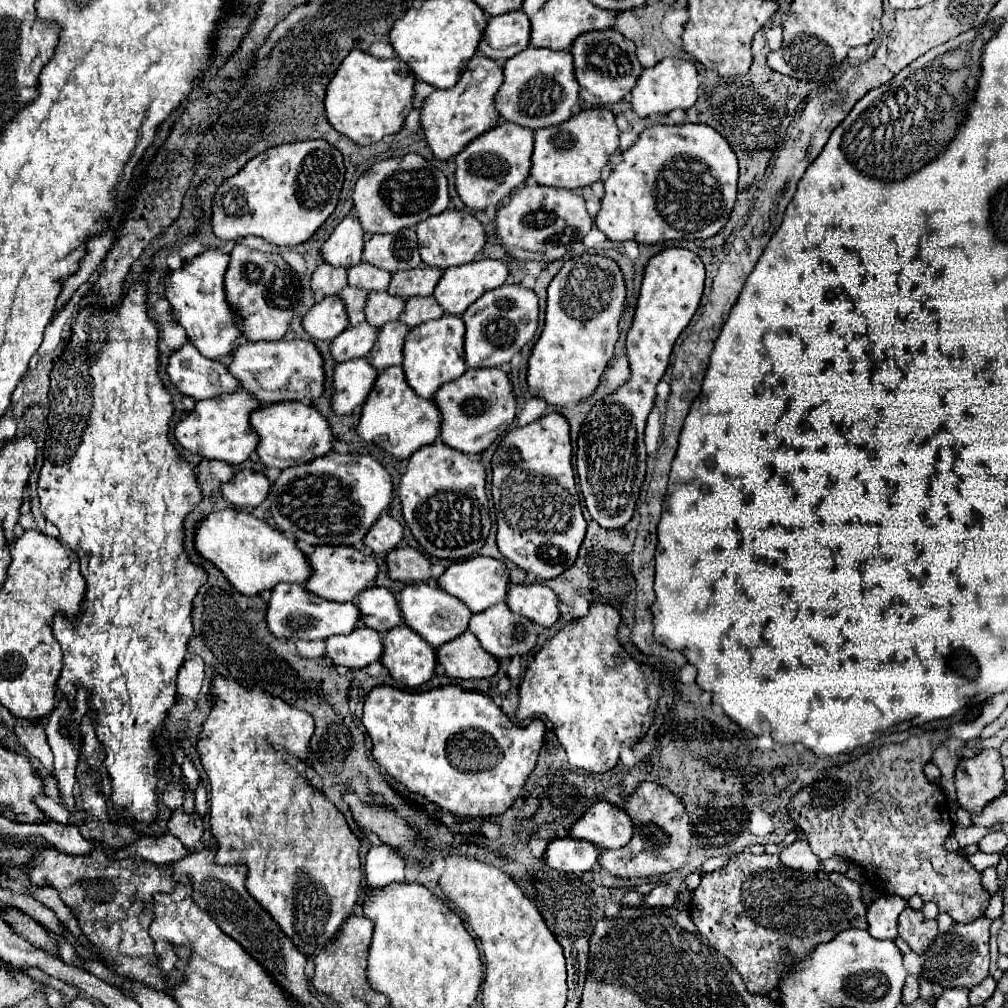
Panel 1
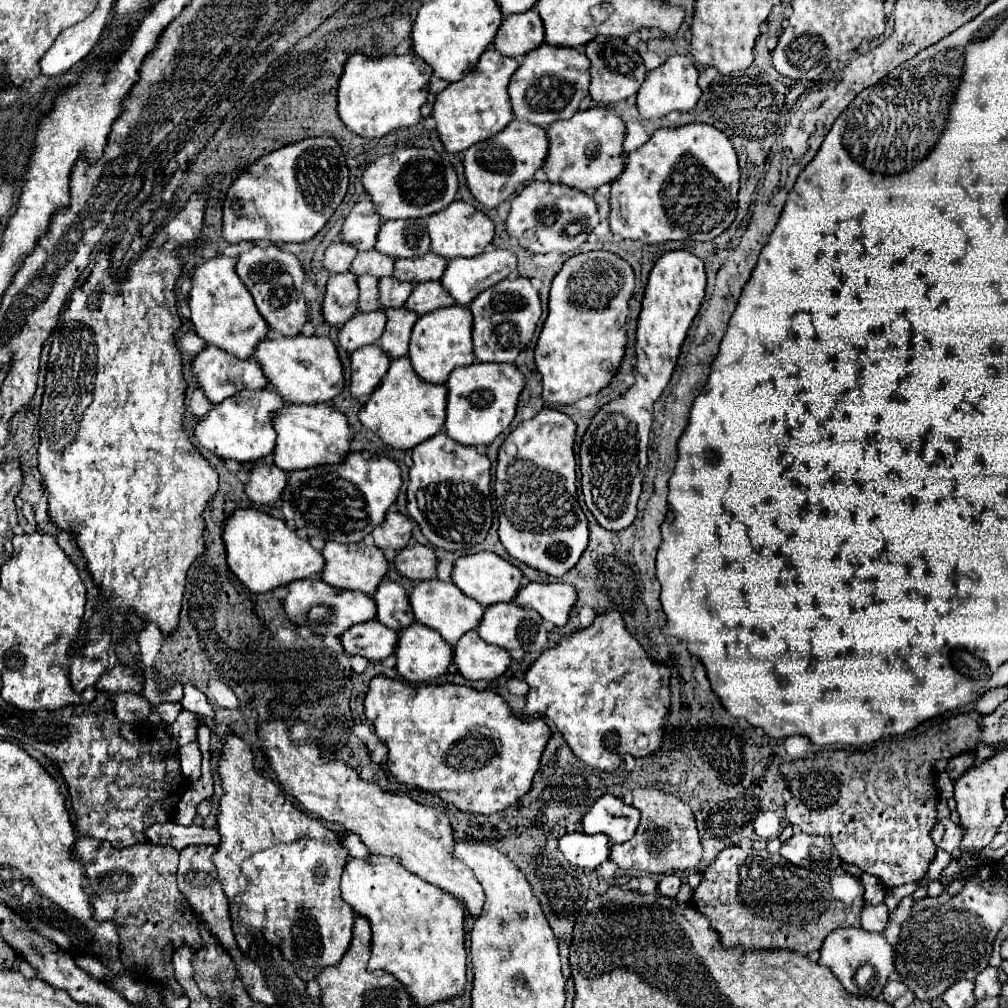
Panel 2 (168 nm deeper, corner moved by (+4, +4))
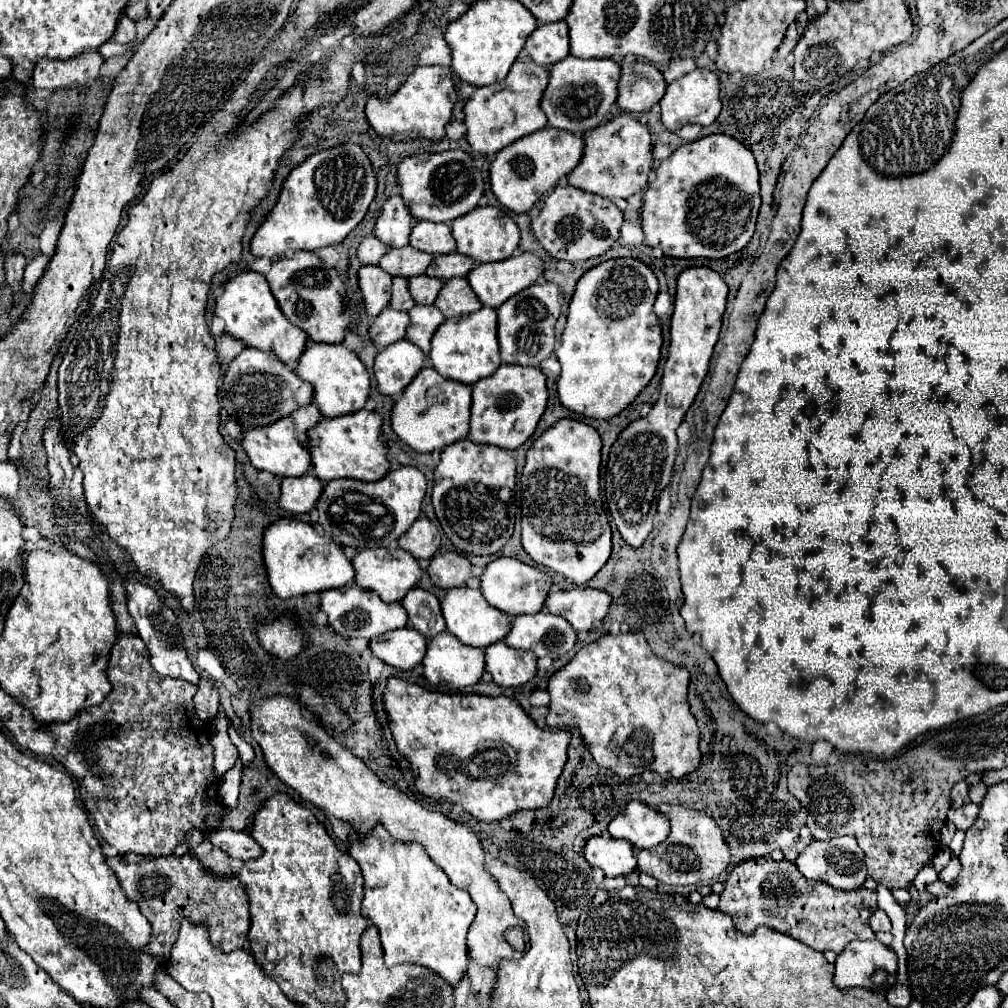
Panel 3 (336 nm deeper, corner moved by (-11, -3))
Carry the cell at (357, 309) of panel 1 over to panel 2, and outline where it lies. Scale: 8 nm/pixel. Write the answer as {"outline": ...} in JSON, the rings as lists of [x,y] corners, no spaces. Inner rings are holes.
{"outline":[[[369,275],[357,277],[357,287],[359,287],[359,311],[375,311],[379,309],[377,305],[377,279]]]}

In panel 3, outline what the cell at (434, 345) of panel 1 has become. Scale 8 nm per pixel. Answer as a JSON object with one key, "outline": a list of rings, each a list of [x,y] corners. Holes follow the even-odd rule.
{"outline":[[[480,308],[478,312],[466,314],[462,318],[446,320],[432,338],[432,350],[428,354],[432,366],[444,376],[464,384],[474,384],[480,378],[488,378],[496,372],[502,364],[500,360],[500,346],[496,336],[496,310],[494,308]]]}

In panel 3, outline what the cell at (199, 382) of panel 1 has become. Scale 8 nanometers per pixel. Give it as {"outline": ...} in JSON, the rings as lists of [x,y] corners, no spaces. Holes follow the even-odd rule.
{"outline":[[[246,348],[230,362],[224,374],[222,388],[222,408],[230,418],[236,418],[238,422],[246,424],[246,428],[268,426],[284,416],[290,416],[294,410],[312,404],[314,398],[312,384],[300,380],[294,368],[288,368],[276,354],[262,352],[256,348]]]}

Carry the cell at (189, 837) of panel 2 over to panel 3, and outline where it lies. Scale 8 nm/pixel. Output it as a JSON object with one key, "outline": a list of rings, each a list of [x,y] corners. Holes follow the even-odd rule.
{"outline":[[[214,830],[208,832],[208,838],[212,844],[222,848],[224,852],[230,854],[230,858],[238,860],[250,860],[262,856],[262,848],[248,836],[248,832],[236,832],[236,830]]]}

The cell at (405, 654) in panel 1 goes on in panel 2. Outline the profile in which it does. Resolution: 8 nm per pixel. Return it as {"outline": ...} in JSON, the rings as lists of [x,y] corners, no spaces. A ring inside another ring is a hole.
{"outline":[[[411,623],[409,627],[399,631],[395,657],[397,657],[395,669],[399,671],[399,675],[405,681],[409,681],[409,683],[425,683],[425,681],[437,679],[439,675],[443,675],[447,671],[447,667],[453,661],[453,647],[447,641],[443,641],[437,631],[431,631],[429,627],[421,625],[421,623]]]}

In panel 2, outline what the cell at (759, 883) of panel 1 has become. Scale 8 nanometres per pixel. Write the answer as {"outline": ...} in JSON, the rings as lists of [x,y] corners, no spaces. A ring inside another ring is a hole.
{"outline":[[[727,847],[705,871],[701,871],[701,877],[703,879],[693,891],[691,903],[709,919],[709,925],[719,935],[723,947],[743,947],[745,951],[787,949],[807,955],[809,951],[817,951],[833,929],[859,927],[859,915],[865,907],[861,881],[841,867],[831,873],[813,873],[785,861],[777,853],[769,853],[767,849],[743,851],[741,847]]]}

